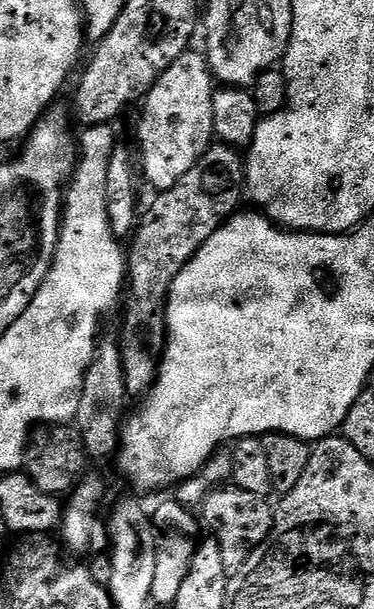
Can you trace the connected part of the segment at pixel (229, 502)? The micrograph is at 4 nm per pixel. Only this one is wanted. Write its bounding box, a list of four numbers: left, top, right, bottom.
[201,485,274,573]

